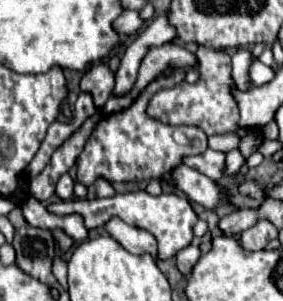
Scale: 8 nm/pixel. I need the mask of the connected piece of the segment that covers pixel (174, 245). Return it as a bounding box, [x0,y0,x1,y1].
[47,191,199,259]

